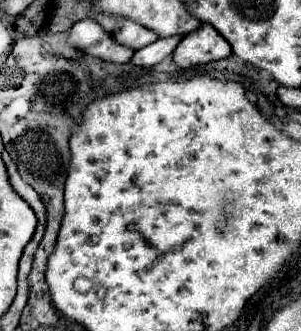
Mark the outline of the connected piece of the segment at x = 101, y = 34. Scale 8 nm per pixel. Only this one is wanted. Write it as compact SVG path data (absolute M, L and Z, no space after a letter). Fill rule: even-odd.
M91 17L75 23L69 29L67 41L71 47L83 51L85 55L97 57L105 63L127 63L133 55L133 51L129 47L115 43L115 39L111 39L111 35L107 35L103 29L99 29Z

